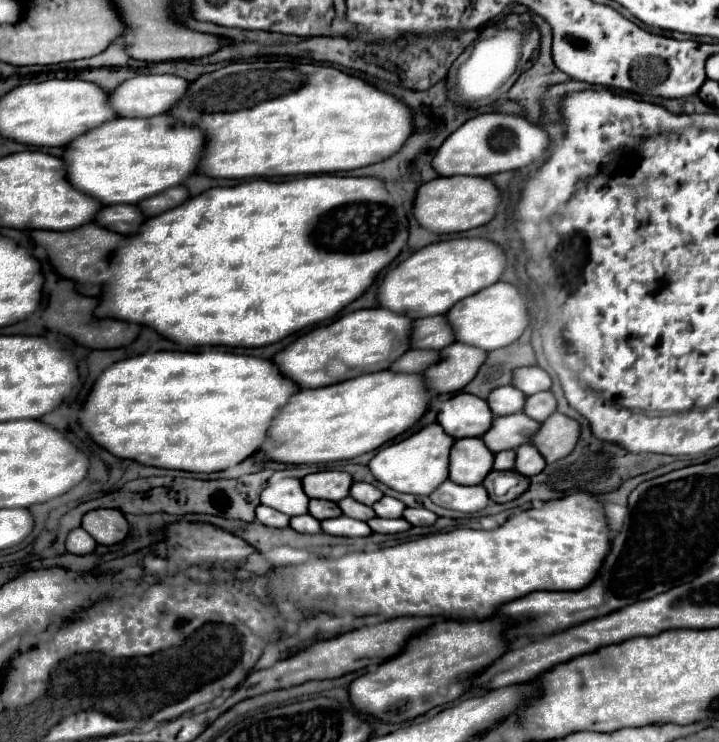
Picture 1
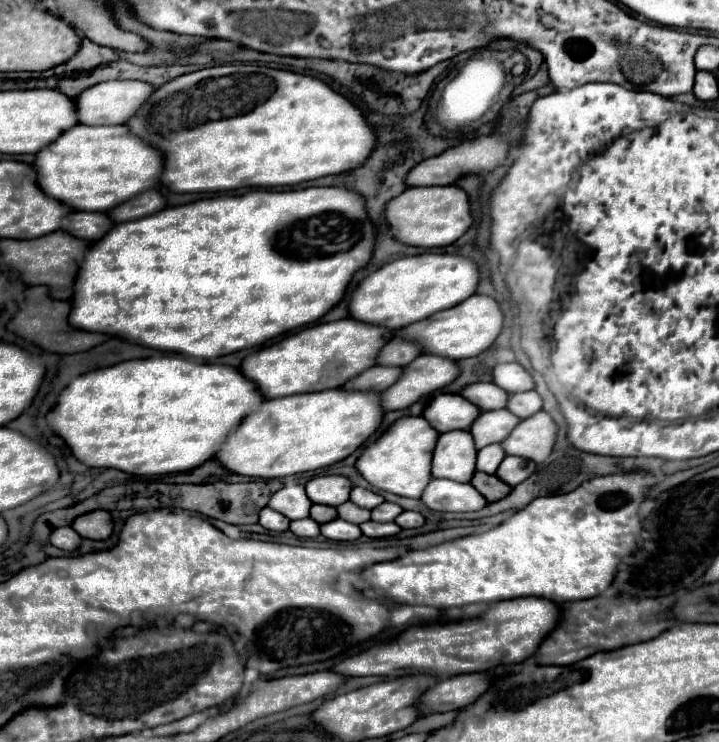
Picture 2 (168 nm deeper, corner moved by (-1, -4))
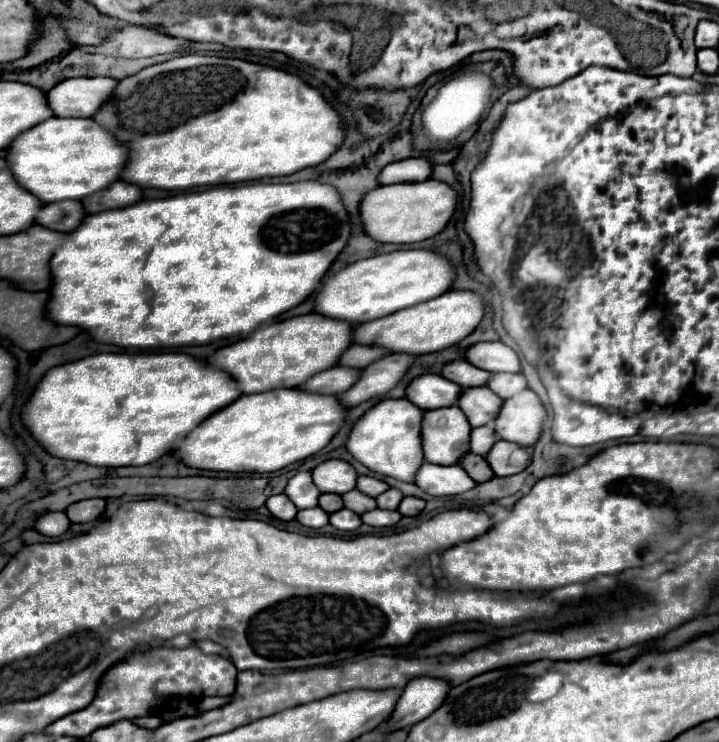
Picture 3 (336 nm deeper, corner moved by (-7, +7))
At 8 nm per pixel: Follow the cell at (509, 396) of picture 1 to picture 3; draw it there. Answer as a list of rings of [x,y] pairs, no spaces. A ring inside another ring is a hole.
[[[451,360],[441,368],[441,376],[459,384],[461,388],[473,388],[473,386],[485,386],[489,372],[469,364],[467,360]]]

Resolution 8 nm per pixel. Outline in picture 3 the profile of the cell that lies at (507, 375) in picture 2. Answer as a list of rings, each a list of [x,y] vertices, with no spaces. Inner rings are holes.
[[[477,342],[465,350],[467,362],[487,372],[521,372],[517,354],[503,342]]]

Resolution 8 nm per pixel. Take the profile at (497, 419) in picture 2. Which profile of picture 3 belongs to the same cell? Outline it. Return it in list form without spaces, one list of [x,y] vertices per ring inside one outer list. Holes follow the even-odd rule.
[[[487,386],[481,388],[463,388],[457,398],[457,406],[463,410],[471,426],[491,424],[501,408],[501,398],[489,392]]]

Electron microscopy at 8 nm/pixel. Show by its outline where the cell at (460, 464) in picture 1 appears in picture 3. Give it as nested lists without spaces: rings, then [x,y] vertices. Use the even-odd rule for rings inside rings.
[[[457,406],[425,410],[421,420],[421,446],[425,460],[433,464],[457,464],[461,452],[469,452],[469,422]]]

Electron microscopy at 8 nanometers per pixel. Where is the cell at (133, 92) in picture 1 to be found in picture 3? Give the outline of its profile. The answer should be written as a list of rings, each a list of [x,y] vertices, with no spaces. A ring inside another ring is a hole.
[[[103,76],[101,78],[67,78],[45,92],[47,106],[51,108],[53,116],[59,116],[59,118],[91,118],[101,108],[101,100],[105,100],[105,92],[109,92],[113,84],[117,84],[117,80],[103,78]]]

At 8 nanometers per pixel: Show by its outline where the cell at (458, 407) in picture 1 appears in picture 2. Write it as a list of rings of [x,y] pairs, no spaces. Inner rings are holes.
[[[439,393],[435,395],[427,409],[423,411],[423,417],[435,427],[439,433],[447,431],[467,431],[475,419],[481,415],[481,409],[475,407],[469,399],[463,395],[453,393]]]

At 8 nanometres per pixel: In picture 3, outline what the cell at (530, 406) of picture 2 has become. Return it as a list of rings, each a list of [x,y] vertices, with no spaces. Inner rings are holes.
[[[493,372],[489,374],[487,388],[491,388],[499,398],[515,396],[517,392],[523,392],[527,388],[527,380],[523,374],[509,374],[509,372]]]

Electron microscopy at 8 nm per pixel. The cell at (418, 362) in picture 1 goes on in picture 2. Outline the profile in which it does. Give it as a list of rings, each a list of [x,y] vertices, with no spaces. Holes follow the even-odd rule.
[[[371,367],[363,375],[351,379],[345,387],[363,387],[363,391],[385,391],[403,375],[401,367]]]

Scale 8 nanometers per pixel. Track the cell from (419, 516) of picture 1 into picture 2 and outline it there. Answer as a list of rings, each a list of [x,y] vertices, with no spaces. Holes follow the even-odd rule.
[[[403,511],[403,513],[395,519],[395,523],[397,523],[399,527],[403,527],[403,529],[413,529],[413,527],[421,527],[421,525],[425,523],[425,519],[423,519],[423,515],[417,513],[417,511]]]

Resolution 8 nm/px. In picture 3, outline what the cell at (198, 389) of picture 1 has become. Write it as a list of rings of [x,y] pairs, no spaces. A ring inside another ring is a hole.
[[[121,352],[121,354],[93,354],[75,362],[67,362],[61,366],[53,366],[49,368],[43,378],[39,380],[39,384],[35,386],[33,394],[29,396],[29,400],[25,402],[23,410],[21,410],[21,424],[31,432],[31,436],[55,458],[67,458],[67,460],[75,460],[75,462],[85,462],[91,466],[107,466],[107,468],[117,468],[117,466],[143,466],[149,464],[157,458],[161,458],[163,454],[171,452],[181,440],[185,440],[185,436],[197,426],[201,424],[201,420],[205,420],[207,416],[211,416],[213,412],[229,406],[233,400],[237,400],[237,396],[241,396],[241,392],[237,390],[237,386],[233,384],[233,380],[229,380],[229,376],[225,376],[225,372],[217,372],[213,368],[209,368],[205,362],[195,360],[189,354],[179,354],[179,352]]]

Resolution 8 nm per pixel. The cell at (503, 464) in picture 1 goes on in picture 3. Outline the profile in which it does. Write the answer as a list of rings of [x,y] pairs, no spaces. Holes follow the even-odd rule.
[[[485,424],[485,426],[479,426],[479,428],[473,428],[471,430],[471,452],[479,454],[479,456],[485,456],[485,452],[489,452],[489,448],[495,444],[495,432],[493,432],[493,426]]]

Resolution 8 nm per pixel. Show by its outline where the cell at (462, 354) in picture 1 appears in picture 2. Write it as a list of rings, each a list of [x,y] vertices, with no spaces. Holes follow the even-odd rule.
[[[421,355],[415,359],[415,363],[405,367],[403,379],[399,379],[395,387],[383,391],[383,407],[387,407],[387,411],[407,409],[419,399],[441,391],[459,375],[461,369],[457,361],[439,355]]]

